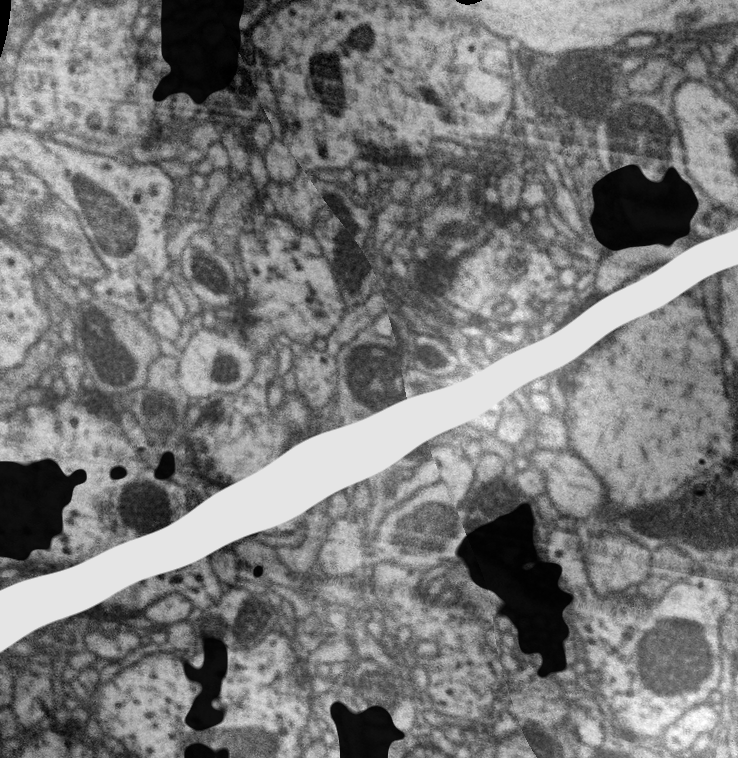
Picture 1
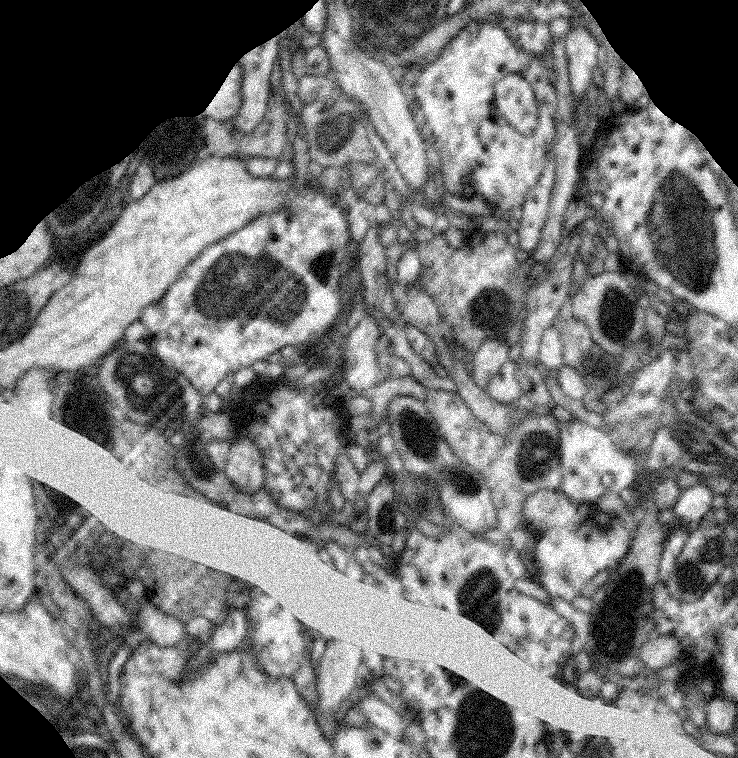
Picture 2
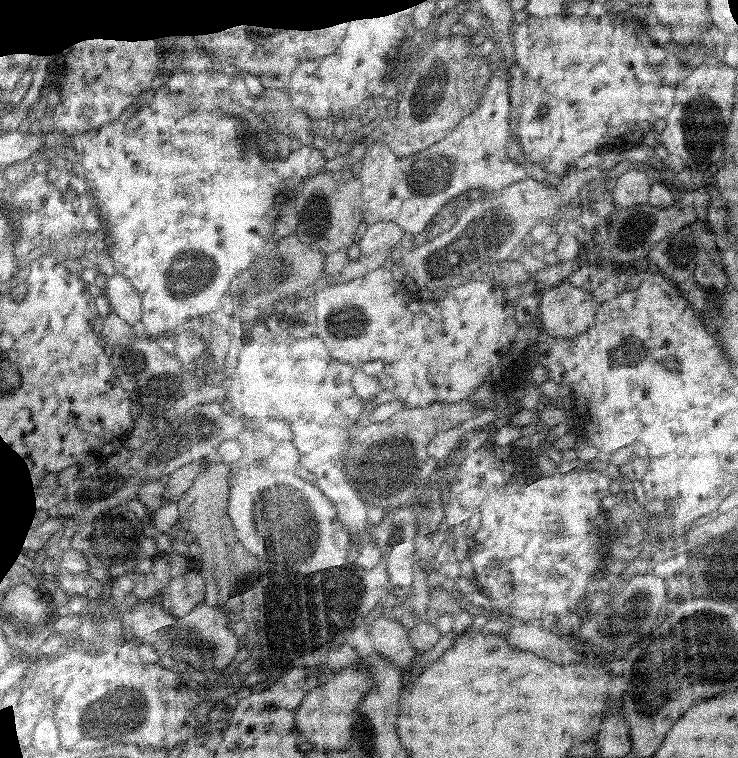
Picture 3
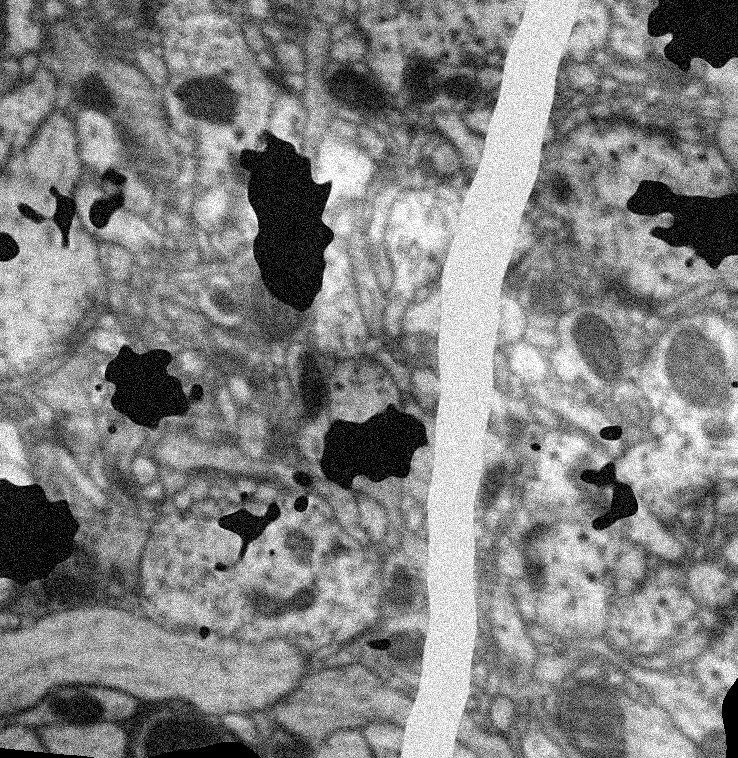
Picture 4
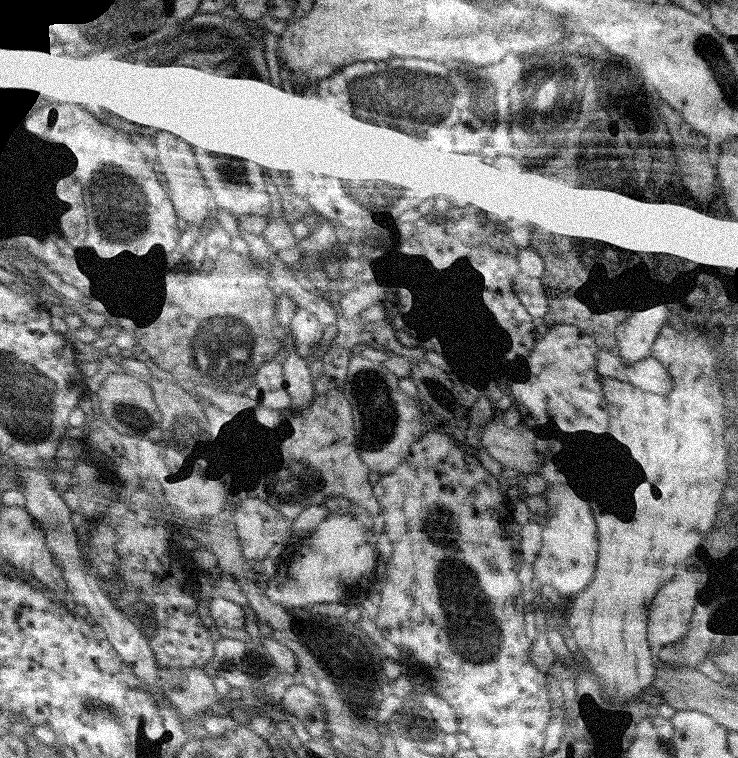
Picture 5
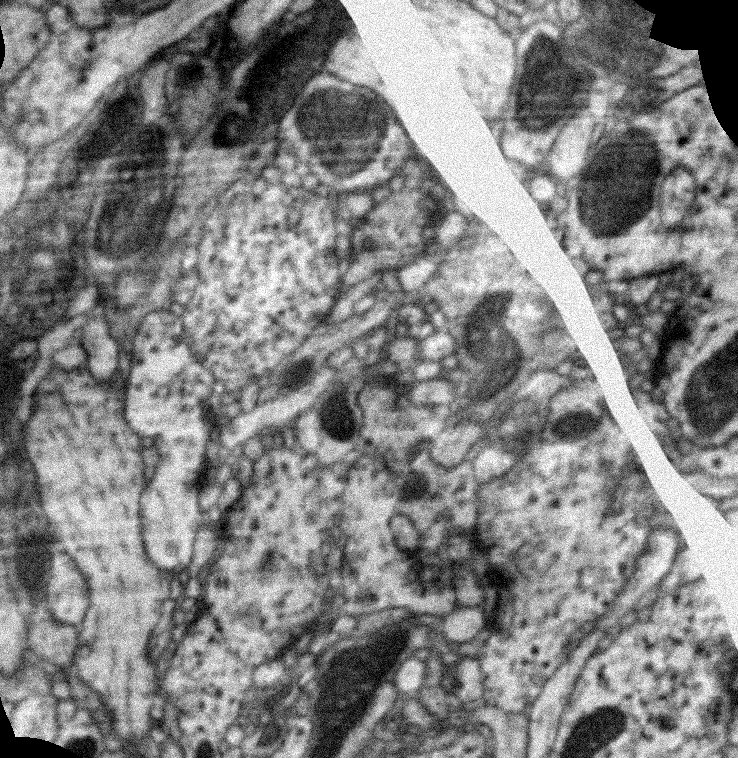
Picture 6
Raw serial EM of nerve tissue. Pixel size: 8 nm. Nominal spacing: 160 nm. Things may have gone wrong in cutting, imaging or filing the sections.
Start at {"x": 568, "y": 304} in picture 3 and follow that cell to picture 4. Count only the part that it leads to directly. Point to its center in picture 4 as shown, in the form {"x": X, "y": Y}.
{"x": 373, "y": 518}

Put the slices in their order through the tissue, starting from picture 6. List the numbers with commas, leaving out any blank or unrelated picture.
6, 5, 2, 4, 1, 3

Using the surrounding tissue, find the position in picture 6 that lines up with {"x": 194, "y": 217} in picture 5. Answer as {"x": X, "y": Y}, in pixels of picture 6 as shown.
{"x": 562, "y": 159}

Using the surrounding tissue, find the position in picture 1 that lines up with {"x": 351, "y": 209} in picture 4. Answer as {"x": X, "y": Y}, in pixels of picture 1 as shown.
{"x": 322, "y": 521}

